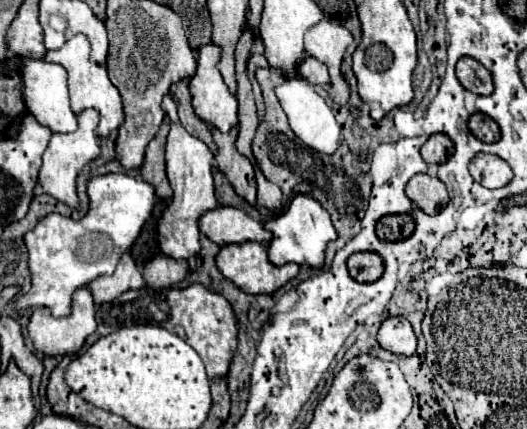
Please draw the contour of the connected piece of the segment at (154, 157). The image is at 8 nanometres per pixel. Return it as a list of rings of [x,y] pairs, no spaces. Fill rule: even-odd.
[[[165,116],[159,132],[149,142],[145,152],[145,162],[141,166],[141,178],[153,184],[155,194],[160,200],[169,200],[173,190],[169,188],[169,180],[165,169],[165,145],[169,132],[169,117]]]

